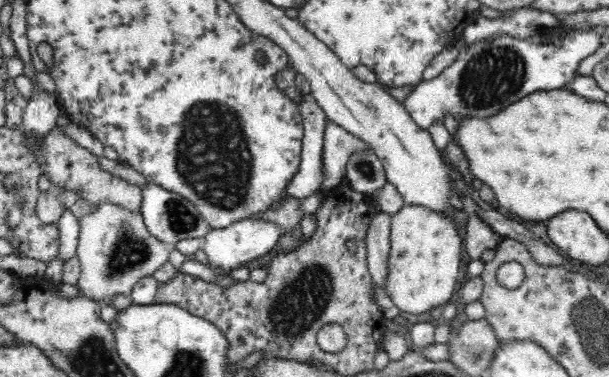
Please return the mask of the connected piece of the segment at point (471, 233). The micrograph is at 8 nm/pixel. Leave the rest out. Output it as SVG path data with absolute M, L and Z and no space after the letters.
M476 213L469 215L464 241L472 260L479 259L486 249L495 250L503 239L505 235L495 233L482 217Z

